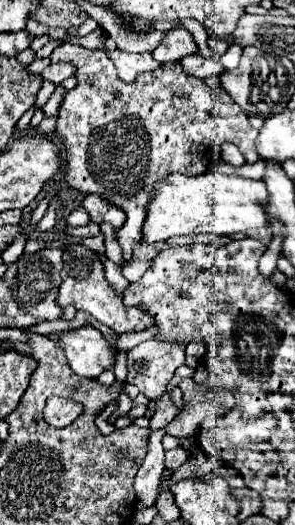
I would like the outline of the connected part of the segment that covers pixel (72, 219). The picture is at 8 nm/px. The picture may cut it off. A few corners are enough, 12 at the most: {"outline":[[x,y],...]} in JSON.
{"outline":[[75,209],[67,217],[71,227],[83,227],[89,223],[87,211]]}

